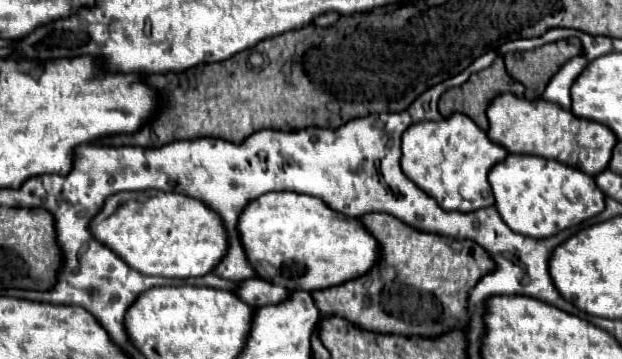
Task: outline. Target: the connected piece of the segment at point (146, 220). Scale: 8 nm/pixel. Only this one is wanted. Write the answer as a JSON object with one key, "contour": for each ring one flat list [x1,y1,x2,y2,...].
{"contour":[[156,189,110,195,104,207,92,217,90,233,96,241,102,241,102,245,114,249,132,269,170,279,210,273,228,249,222,221,208,205,186,195]]}

